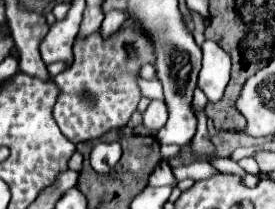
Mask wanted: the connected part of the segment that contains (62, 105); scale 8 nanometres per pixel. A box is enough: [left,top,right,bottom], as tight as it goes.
[54,25,156,143]

